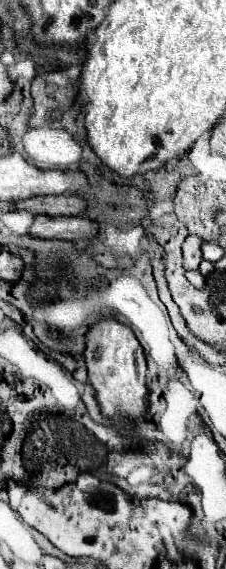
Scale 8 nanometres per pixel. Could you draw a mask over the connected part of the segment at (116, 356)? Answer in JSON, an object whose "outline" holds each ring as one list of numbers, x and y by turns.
{"outline":[[107,315,89,327,85,335,83,359,89,371,89,381,97,391,97,401,105,417,121,415,133,427,133,421,143,417,147,407,147,361,135,333,127,325,119,323,115,317]]}

